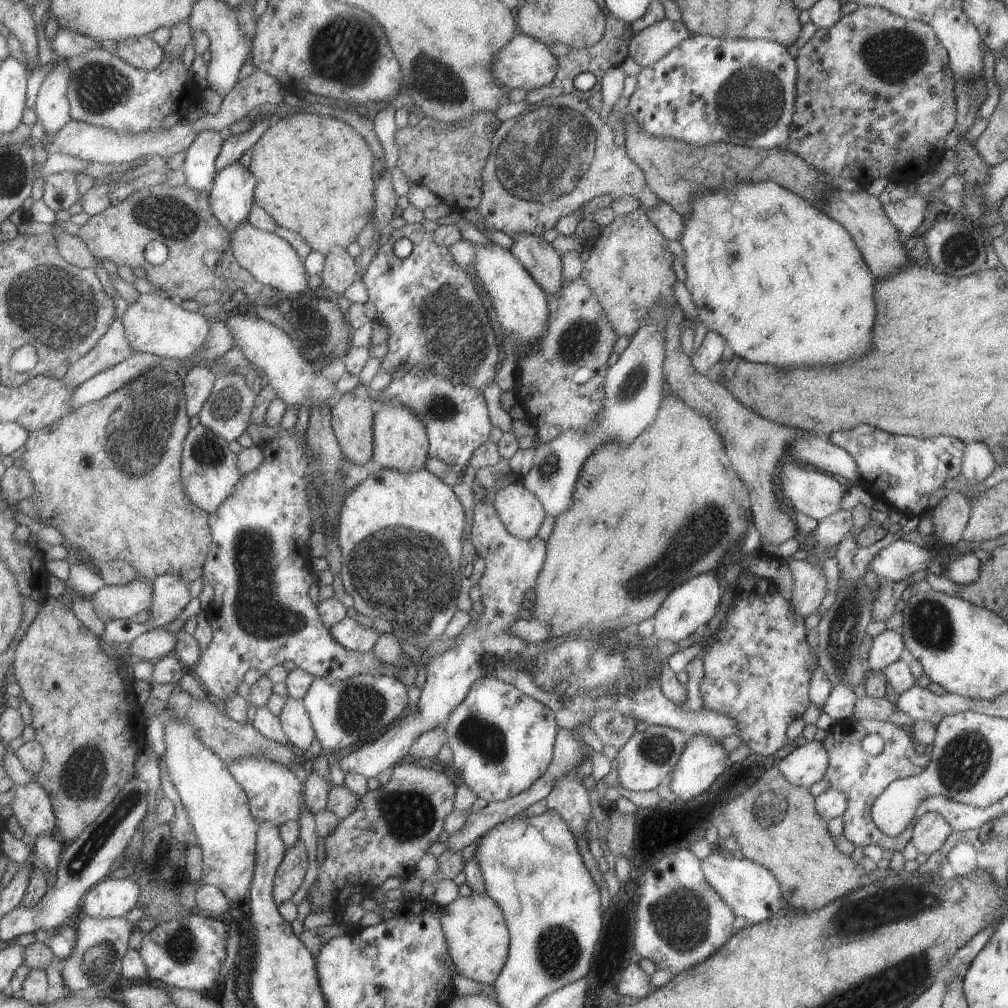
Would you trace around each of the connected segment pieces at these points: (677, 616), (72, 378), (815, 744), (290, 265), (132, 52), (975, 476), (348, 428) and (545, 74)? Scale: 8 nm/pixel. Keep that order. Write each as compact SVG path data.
M706 572L677 585L668 594L654 615L654 635L660 640L672 640L677 643L682 638L698 633L708 625L712 617L718 612L723 590L715 572Z
M116 318L96 346L68 368L62 382L68 388L75 388L100 372L114 368L117 364L128 360L132 354L134 354L134 350L130 348L130 344L126 340L123 320Z
M822 741L804 742L779 763L779 770L796 786L811 787L824 779L829 758Z
M249 221L240 224L229 235L234 258L242 268L245 268L256 278L259 284L272 288L275 293L279 293L279 297L294 298L298 294L302 294L302 292L308 292L308 278L310 275L305 269L303 259L299 257L290 242L284 240L275 232L258 230Z
M148 35L125 38L123 41L117 46L116 55L140 70L154 70L165 58L163 47Z
M980 440L967 444L964 450L961 479L969 486L979 488L979 483L986 480L996 466L996 460L987 444Z
M358 384L337 398L331 407L331 425L334 436L342 449L342 454L352 464L371 464L374 454L373 415L375 402L370 397L370 387L366 384Z
M518 32L500 52L496 53L490 70L492 70L496 84L504 86L508 92L514 88L528 91L548 86L548 83L554 80L556 70L558 70L558 58L550 52L550 48L544 42Z

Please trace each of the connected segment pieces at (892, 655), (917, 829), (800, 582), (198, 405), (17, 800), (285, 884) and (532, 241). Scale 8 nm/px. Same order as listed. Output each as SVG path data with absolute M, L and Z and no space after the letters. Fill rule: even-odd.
M885 629L882 634L875 636L872 641L867 658L871 670L882 671L898 661L904 647L904 639L899 630Z
M926 812L920 818L915 818L911 827L912 844L918 853L928 855L940 850L953 831L952 826L938 812Z
M791 556L781 560L790 567L794 580L790 606L796 610L798 616L808 618L810 614L819 610L828 592L822 564L808 562L807 559L792 559Z
M207 365L193 366L183 380L187 396L187 412L190 417L198 415L208 400L215 383L216 375Z
M35 779L34 782L22 786L14 783L12 786L13 802L11 807L14 817L31 837L41 834L57 836L56 817L48 792Z
M299 839L292 848L286 850L274 879L273 896L277 905L291 900L306 876L308 870L308 851Z
M532 232L510 234L514 240L510 250L545 293L560 294L563 280L561 254L543 235Z

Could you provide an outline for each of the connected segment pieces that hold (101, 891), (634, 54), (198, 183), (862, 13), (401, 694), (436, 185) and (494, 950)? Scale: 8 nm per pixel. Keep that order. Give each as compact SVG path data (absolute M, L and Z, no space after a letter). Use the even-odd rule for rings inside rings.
M109 876L94 885L83 898L81 914L96 918L125 917L137 907L140 888L134 880L114 879Z
M663 19L656 22L638 34L632 34L629 41L629 56L641 66L646 68L660 58L664 58L672 48L676 48L691 33L681 21Z
M204 130L197 134L194 142L186 149L186 157L182 172L186 176L186 185L198 192L210 192L214 186L214 178L219 170L216 170L216 159L221 154L223 142L222 134L216 130Z
M859 6L857 10L842 15L834 26L826 29L816 29L805 46L799 48L795 59L798 67L796 104L794 104L790 134L782 144L782 148L797 154L809 165L814 166L826 175L844 176L844 178L850 178L850 180L858 180L858 183L860 183L860 180L870 183L870 180L880 177L890 178L889 180L892 180L892 182L912 182L918 176L918 167L923 171L936 167L945 151L944 140L956 124L956 100L954 100L956 98L956 94L954 94L956 79L950 66L948 51L938 40L932 26L922 21L908 20L886 10L884 7Z
M356 674L347 679L314 677L303 700L323 752L329 755L377 739L405 716L408 710L407 687L400 679L386 675Z
M478 112L454 124L420 116L415 126L407 125L396 131L400 152L396 165L409 181L426 186L454 211L476 209L482 202L482 171L491 151L492 137L500 125L492 112Z
M472 893L468 897L458 896L456 900L452 900L441 911L442 930L444 930L444 936L446 936L446 944L448 944L448 954L450 954L452 962L457 968L457 972L463 974L466 978L476 980L476 982L492 985L493 982L496 982L496 978L500 976L500 972L502 972L502 968L508 960L510 946L510 934L505 914L500 910L500 906L488 895L478 896L478 894Z

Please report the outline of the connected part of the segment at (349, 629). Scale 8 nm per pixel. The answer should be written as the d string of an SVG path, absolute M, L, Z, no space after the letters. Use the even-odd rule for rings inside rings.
M347 615L338 624L332 624L329 631L340 646L361 653L372 651L379 637L376 628L366 628Z

